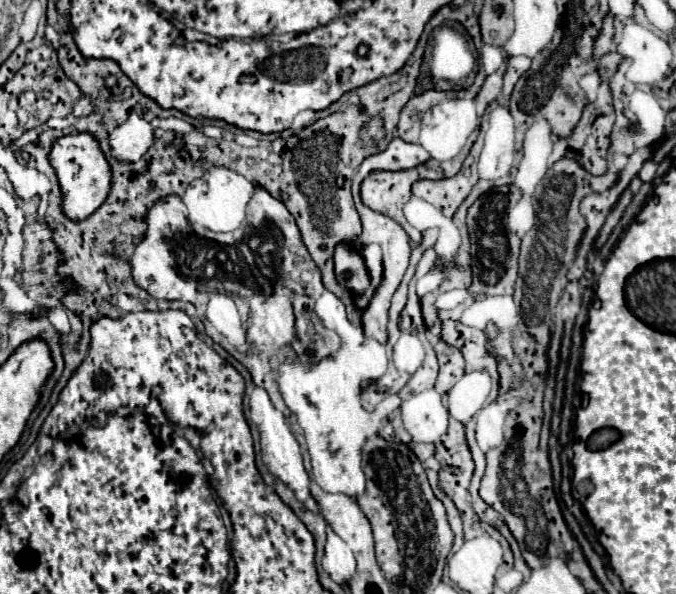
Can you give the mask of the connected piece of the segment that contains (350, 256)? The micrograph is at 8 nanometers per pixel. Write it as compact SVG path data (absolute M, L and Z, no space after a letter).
M339 243L335 247L335 275L341 285L355 293L363 293L369 287L369 273L359 251L351 245Z

